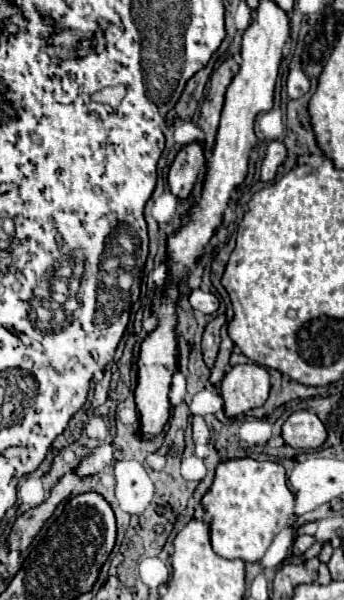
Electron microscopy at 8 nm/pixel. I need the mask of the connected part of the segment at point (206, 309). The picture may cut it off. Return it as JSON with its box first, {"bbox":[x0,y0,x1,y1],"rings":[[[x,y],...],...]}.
{"bbox":[189,289,219,313],"rings":[[[193,289],[191,295],[189,295],[189,301],[191,301],[191,307],[195,311],[201,311],[201,313],[215,313],[217,307],[219,307],[219,301],[213,293],[203,293],[201,289]]]}

